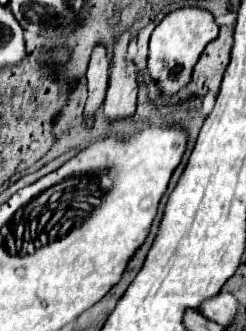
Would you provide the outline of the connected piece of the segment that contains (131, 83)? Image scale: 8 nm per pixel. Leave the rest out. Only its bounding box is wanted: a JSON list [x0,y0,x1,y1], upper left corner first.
[103,31,137,117]

